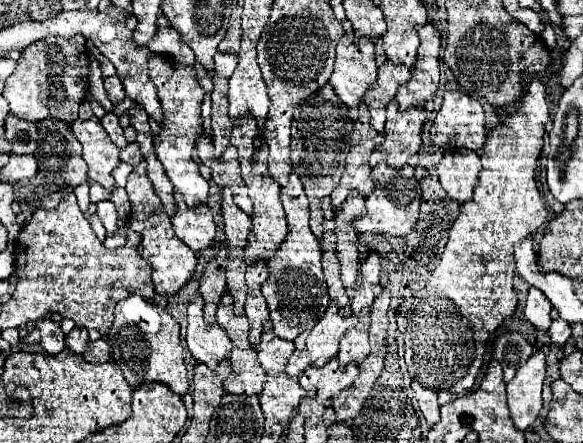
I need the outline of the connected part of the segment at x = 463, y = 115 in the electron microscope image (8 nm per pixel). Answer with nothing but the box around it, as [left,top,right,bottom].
[431,92,485,150]

